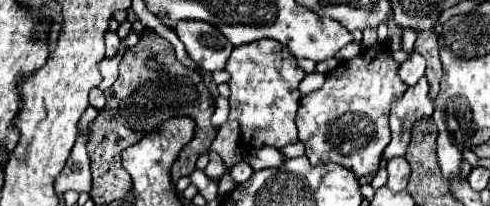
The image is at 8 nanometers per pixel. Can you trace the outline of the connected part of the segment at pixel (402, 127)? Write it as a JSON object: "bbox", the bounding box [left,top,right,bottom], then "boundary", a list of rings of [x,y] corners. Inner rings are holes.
{"bbox":[384,78,434,160],"boundary":[[[426,78],[418,80],[416,86],[408,88],[402,98],[394,100],[394,108],[390,112],[390,128],[392,128],[392,140],[386,146],[384,158],[390,160],[394,156],[404,156],[412,126],[414,122],[432,116],[434,112],[434,102],[428,96],[428,82]]]}

